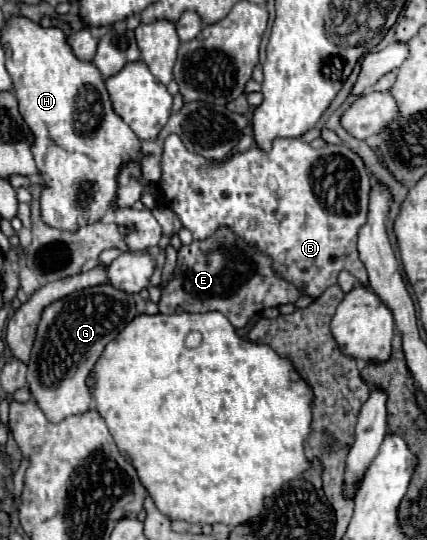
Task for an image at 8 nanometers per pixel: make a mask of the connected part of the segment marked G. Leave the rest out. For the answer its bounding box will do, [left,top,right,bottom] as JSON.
[26,284,134,424]

